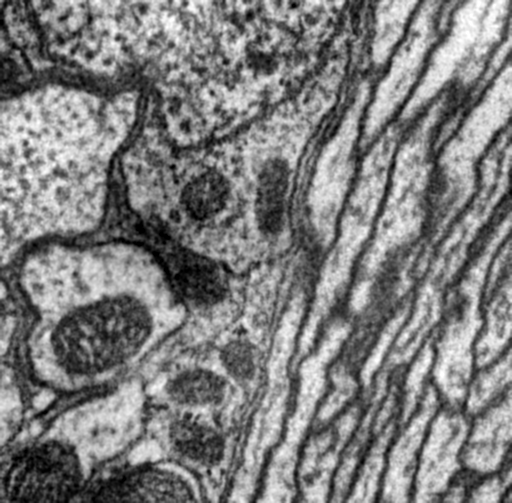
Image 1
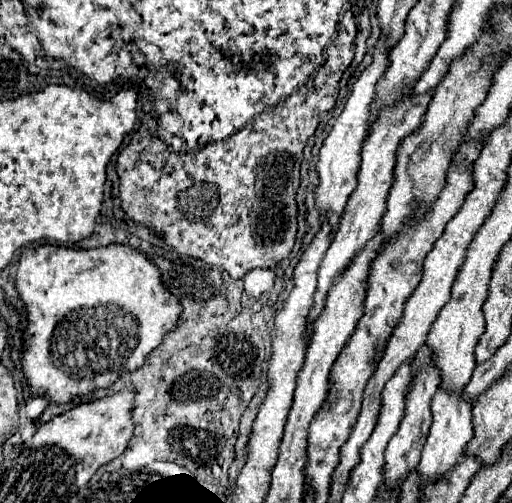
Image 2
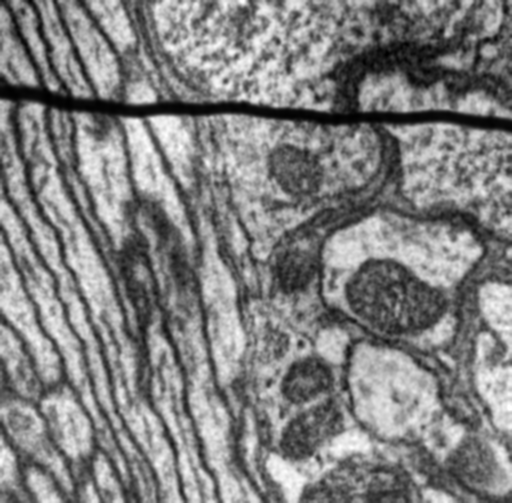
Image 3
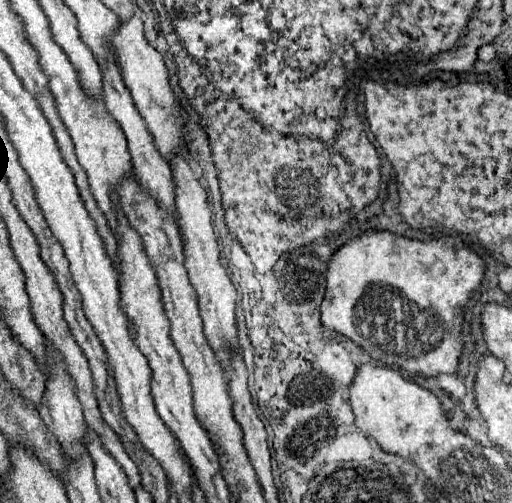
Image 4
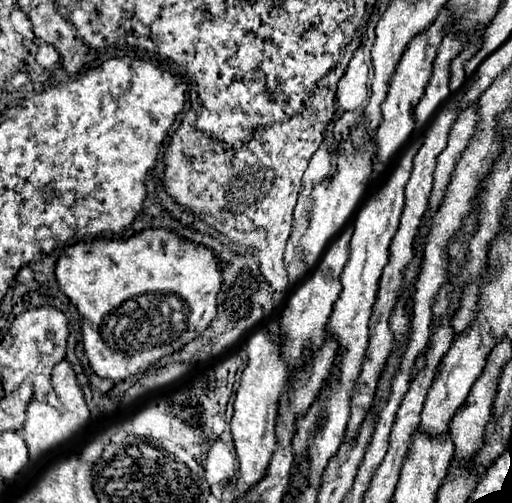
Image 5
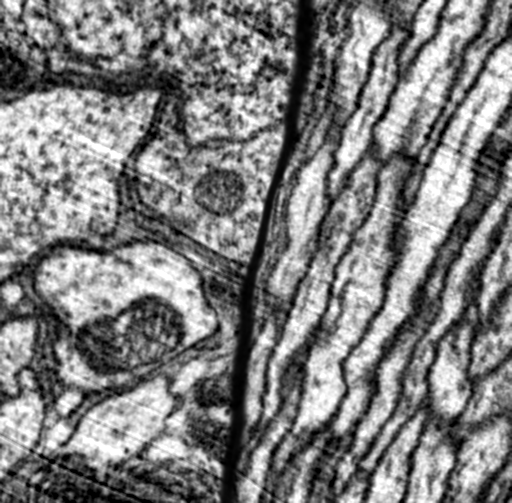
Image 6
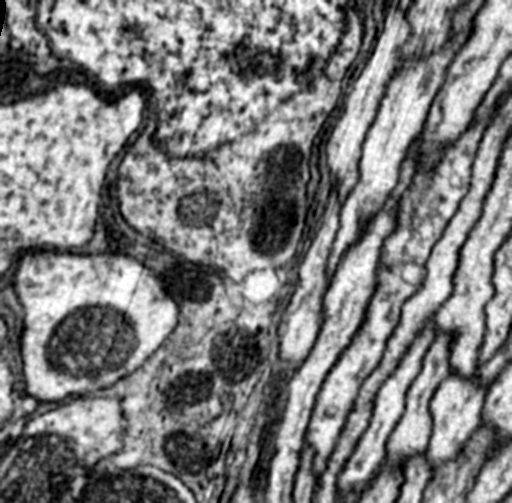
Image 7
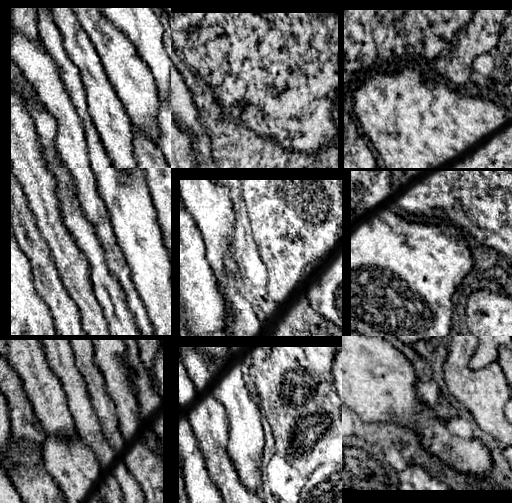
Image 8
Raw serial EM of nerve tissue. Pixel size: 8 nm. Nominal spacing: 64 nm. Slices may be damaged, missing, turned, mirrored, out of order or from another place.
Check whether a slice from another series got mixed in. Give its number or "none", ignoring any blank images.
none

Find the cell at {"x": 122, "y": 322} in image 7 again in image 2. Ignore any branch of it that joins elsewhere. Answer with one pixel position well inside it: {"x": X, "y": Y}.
{"x": 92, "y": 313}

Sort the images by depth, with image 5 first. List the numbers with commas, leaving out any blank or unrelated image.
5, 8, 3, 4, 6, 1, 2, 7

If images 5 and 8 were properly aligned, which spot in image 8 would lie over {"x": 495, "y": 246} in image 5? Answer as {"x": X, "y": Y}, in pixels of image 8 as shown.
{"x": 20, "y": 264}

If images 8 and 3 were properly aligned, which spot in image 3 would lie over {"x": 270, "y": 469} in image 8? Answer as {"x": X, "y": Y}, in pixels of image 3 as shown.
{"x": 265, "y": 463}

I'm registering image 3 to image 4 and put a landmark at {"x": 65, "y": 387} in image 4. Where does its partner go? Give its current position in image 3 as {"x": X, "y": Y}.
{"x": 63, "y": 368}

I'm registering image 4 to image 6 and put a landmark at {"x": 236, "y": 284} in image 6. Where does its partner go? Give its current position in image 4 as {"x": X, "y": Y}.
{"x": 298, "y": 279}

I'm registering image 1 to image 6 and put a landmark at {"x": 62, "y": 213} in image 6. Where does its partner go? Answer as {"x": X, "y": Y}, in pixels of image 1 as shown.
{"x": 56, "y": 206}

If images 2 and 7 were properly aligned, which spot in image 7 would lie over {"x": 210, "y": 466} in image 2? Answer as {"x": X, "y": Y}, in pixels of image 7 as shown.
{"x": 205, "y": 473}

